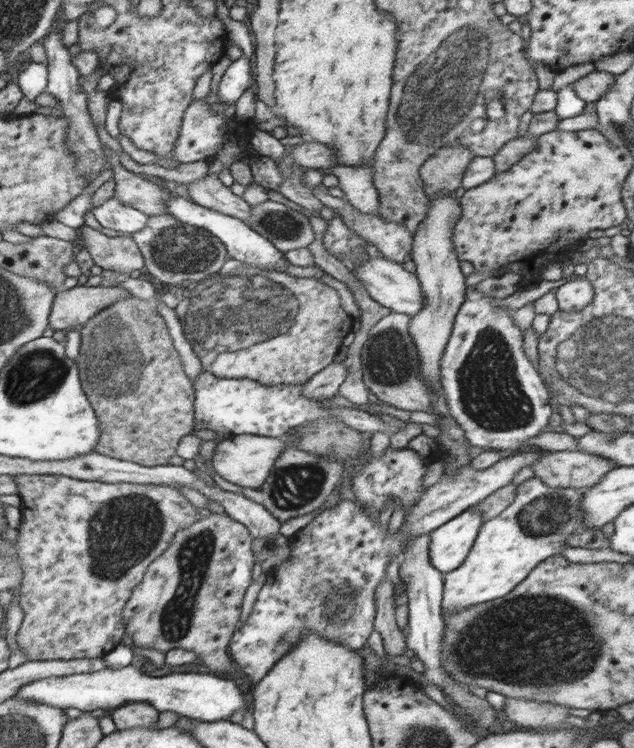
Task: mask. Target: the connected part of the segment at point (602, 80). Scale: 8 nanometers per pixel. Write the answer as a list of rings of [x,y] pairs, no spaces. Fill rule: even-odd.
[[[595,71],[583,75],[569,74],[571,90],[577,98],[587,102],[595,103],[613,84],[615,75],[604,71]]]

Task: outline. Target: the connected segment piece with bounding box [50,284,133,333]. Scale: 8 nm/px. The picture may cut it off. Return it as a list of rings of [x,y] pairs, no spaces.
[[[113,284],[110,287],[76,285],[56,294],[50,328],[71,332],[84,327],[96,314],[131,296],[131,292]]]

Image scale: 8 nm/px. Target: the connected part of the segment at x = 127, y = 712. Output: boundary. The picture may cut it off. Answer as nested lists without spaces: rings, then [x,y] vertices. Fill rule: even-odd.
[[[133,702],[115,709],[111,717],[117,731],[140,726],[153,728],[158,726],[160,712],[147,702]]]

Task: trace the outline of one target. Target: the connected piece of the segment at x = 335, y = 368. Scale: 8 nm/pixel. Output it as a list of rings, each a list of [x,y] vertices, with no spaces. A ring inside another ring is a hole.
[[[341,361],[333,362],[302,385],[302,395],[310,399],[330,399],[339,393],[346,375],[347,366]]]

